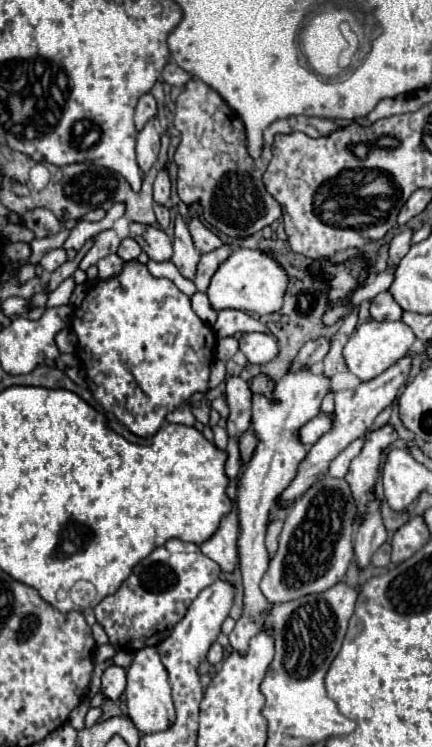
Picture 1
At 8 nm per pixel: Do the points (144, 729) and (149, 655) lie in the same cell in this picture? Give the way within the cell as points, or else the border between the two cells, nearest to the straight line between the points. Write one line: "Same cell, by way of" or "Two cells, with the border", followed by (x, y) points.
Same cell, by way of (151, 701), (153, 665)

